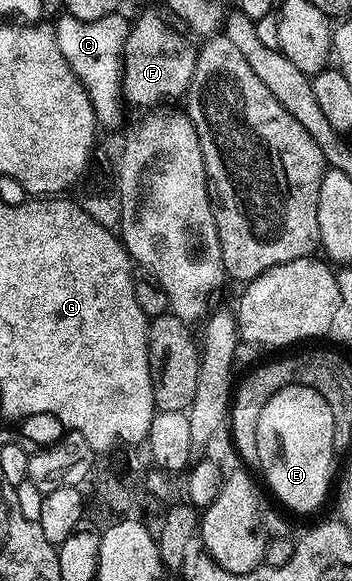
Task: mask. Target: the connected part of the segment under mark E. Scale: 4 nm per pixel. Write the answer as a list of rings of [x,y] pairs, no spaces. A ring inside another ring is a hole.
[[[288,384],[287,387],[281,388],[270,398],[263,406],[263,414],[259,414],[259,426],[257,427],[257,441],[259,442],[259,458],[257,464],[261,472],[265,475],[265,480],[269,483],[269,488],[290,508],[293,512],[313,512],[325,500],[325,495],[330,495],[331,485],[335,480],[335,472],[333,476],[333,456],[335,457],[335,445],[333,435],[335,434],[335,418],[331,414],[331,406],[327,406],[327,398],[323,398],[323,394],[319,394],[314,388],[308,388],[302,384]]]

